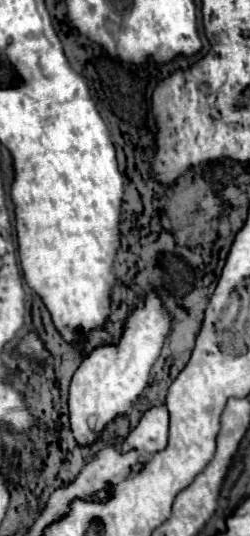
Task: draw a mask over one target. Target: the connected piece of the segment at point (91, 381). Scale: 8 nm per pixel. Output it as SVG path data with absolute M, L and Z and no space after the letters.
M147 289L143 307L131 309L131 317L127 317L119 341L95 347L81 361L79 369L73 375L69 391L69 415L77 443L93 443L113 417L117 417L119 413L129 413L131 405L147 385L149 371L157 361L169 337L169 331L171 313L167 313L167 309L163 309L163 301L159 301L159 297L155 297L155 293Z

